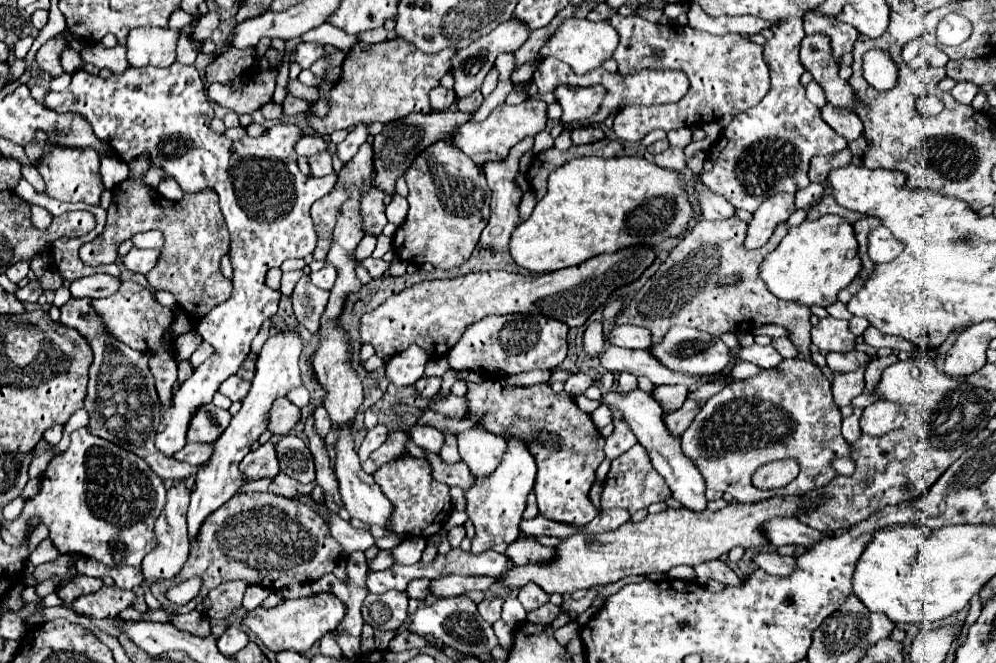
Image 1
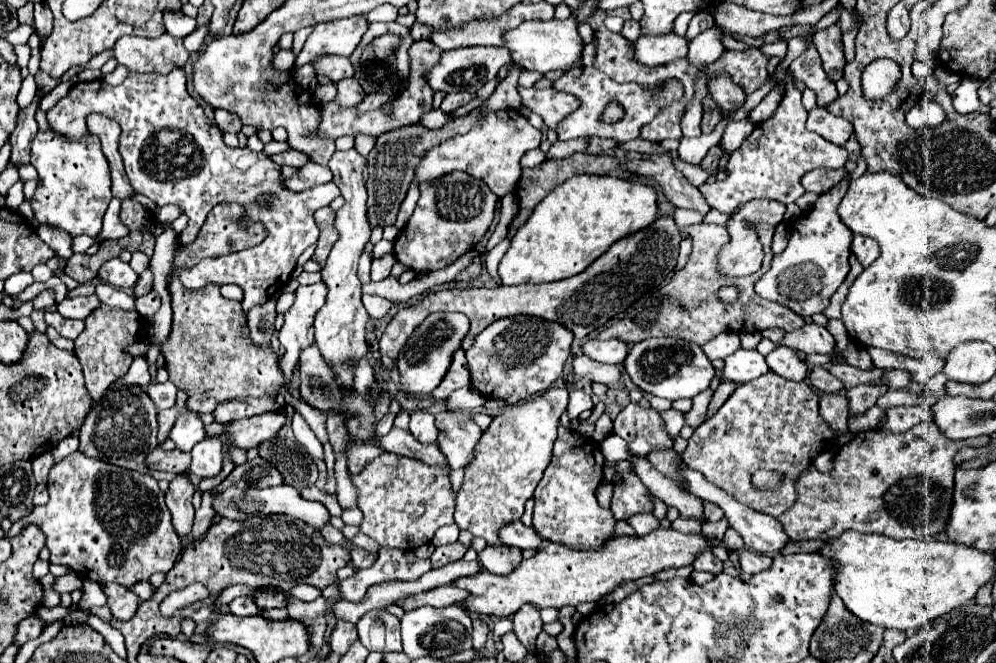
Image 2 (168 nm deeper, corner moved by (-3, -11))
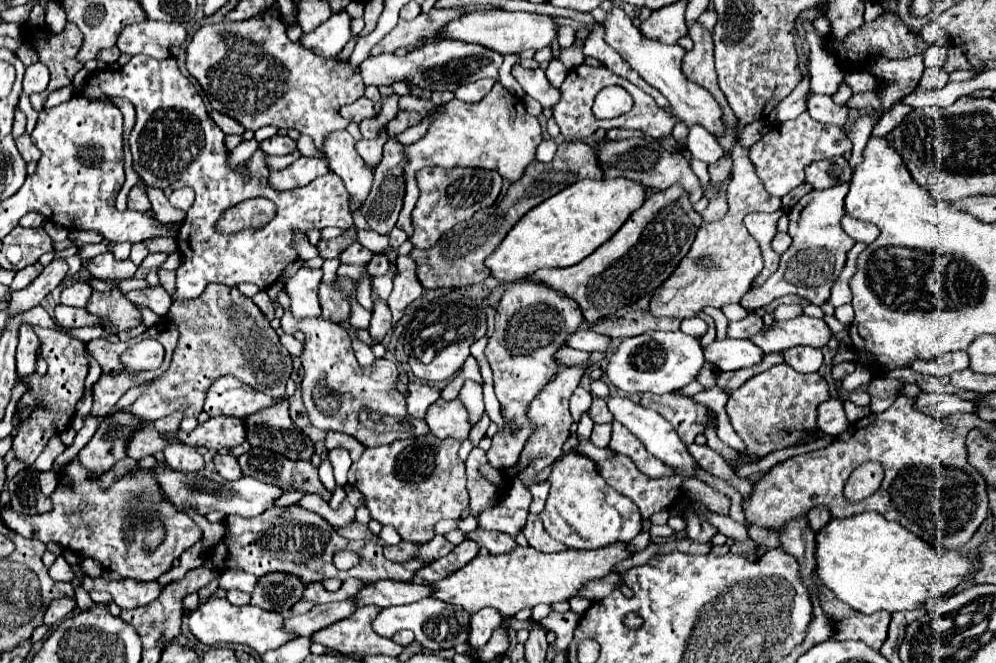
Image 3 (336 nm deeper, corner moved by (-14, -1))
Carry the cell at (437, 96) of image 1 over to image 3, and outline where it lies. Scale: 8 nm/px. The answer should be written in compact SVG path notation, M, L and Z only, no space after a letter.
M484 78L484 80L472 82L472 84L460 86L456 90L456 98L462 100L462 102L468 102L468 104L476 104L476 102L480 102L490 92L490 88L494 86L494 82L496 80L492 80L492 78Z

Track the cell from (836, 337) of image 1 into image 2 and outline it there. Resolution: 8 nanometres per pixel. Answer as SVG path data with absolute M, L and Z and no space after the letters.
M811 322L799 330L785 334L785 338L781 340L781 346L803 350L805 354L833 354L835 338L829 334L827 328Z

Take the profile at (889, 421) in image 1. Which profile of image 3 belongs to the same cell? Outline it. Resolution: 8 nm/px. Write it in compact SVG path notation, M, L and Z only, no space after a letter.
M924 392L916 398L916 410L930 414L934 418L944 418L956 412L976 412L976 406L968 400L962 400L956 394L936 394Z

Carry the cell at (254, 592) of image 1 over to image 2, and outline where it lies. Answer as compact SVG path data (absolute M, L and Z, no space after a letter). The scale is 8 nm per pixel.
M235 598L231 604L229 604L229 610L237 616L253 616L259 612L257 604L251 600L251 598Z

